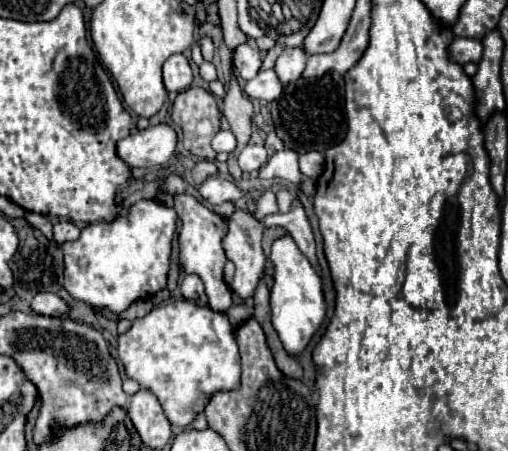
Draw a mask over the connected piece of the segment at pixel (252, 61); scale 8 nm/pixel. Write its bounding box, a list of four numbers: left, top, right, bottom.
[233,44,261,80]

